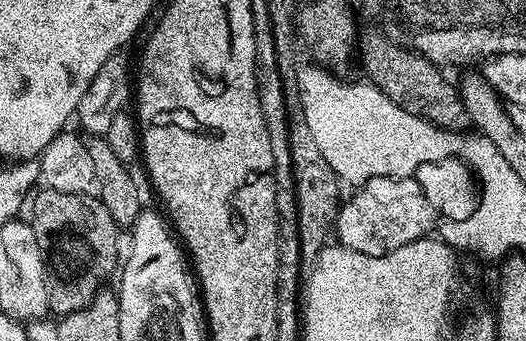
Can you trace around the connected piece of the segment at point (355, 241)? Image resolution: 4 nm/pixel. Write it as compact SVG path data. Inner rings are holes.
M452 157L445 161L426 162L418 167L415 176L416 179L373 177L358 187L353 192L355 194L340 207L335 229L338 243L357 251L361 256L379 258L415 239L426 237L432 231L430 229L437 212L434 202L422 186L427 190L433 190L437 186L442 188L444 194L449 196L450 206L455 209L454 214L451 214L454 221L464 222L472 215L477 200L468 192L472 188L474 191L475 182L469 177L466 165ZM418 178L422 186L416 181Z

